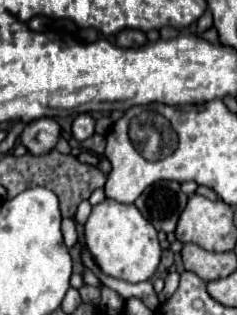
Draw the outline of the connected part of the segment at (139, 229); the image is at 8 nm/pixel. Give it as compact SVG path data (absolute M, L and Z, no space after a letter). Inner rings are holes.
M105 199L103 203L93 207L85 223L85 243L93 261L105 275L123 279L127 283L149 281L157 271L161 257L155 227L151 227L151 223L143 219L135 205L125 205L113 199Z

